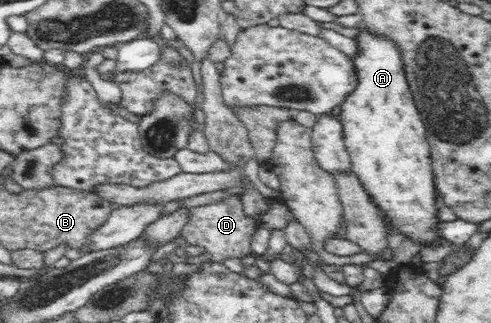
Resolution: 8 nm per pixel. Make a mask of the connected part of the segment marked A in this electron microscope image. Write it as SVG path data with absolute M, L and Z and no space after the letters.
M363 26L355 40L358 41L358 54L352 62L358 81L351 94L340 104L341 112L338 115L341 131L344 134L345 148L351 159L351 172L357 175L359 183L378 207L387 226L397 229L399 234L409 238L414 244L431 247L438 242L438 239L443 239L439 235L440 203L435 195L437 190L425 123L421 120L420 111L408 87L400 49L387 36L374 35Z

